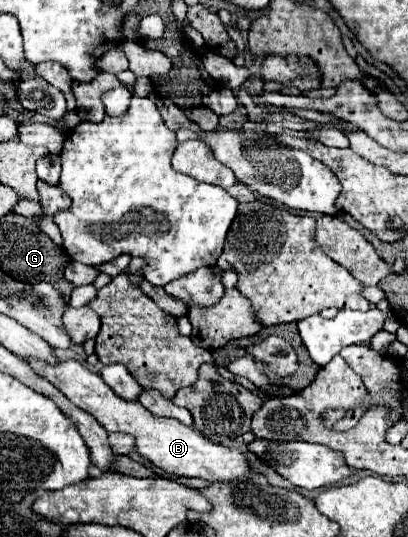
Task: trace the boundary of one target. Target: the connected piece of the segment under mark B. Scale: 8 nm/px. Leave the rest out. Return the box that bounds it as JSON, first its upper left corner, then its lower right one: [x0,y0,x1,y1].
[27,359,253,481]

